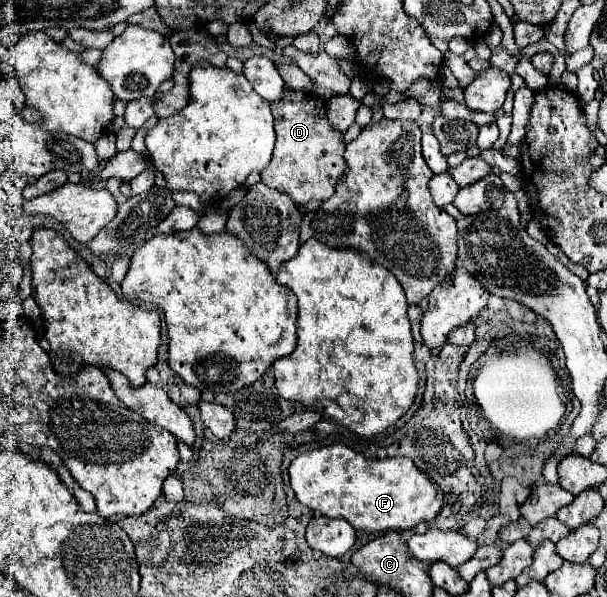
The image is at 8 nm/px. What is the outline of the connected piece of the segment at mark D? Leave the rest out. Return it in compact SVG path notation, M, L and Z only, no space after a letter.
M284 89L280 101L272 103L276 147L270 165L260 173L260 181L280 193L288 193L294 203L312 199L326 201L334 195L334 187L346 169L344 133L332 127L326 115L326 101L308 93Z

